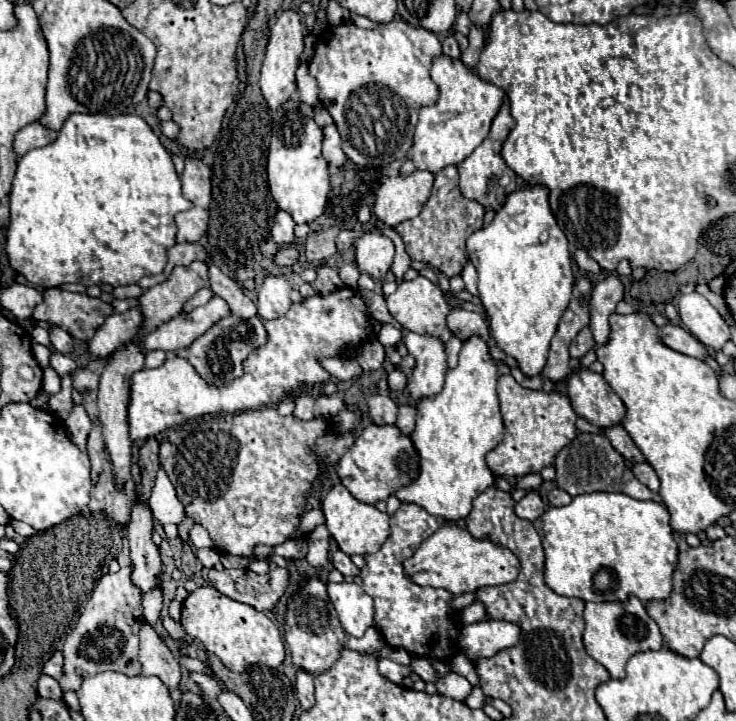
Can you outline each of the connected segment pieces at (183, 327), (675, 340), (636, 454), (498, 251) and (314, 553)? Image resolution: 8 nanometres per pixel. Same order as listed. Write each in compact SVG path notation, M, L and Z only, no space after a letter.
M213 295L207 305L197 307L187 315L177 315L169 323L163 323L163 327L147 335L143 339L143 349L145 351L161 349L161 351L173 351L173 353L177 353L183 347L187 349L197 337L201 337L209 327L213 327L217 321L221 321L229 313L231 309L227 301Z
M671 323L659 327L659 341L663 345L667 345L669 349L679 351L683 355L689 355L689 357L695 357L695 359L707 357L707 349L683 327L677 327L677 325L671 325Z
M611 425L605 427L603 433L607 435L607 439L611 441L611 445L629 461L645 461L645 457L641 455L641 451L635 447L635 443L631 441L631 437L627 435L627 431L621 425Z
M521 185L515 193L511 193L503 207L497 211L495 219L467 239L467 255L475 263L479 273L479 299L489 317L489 331L493 341L517 361L525 377L541 375L547 361L549 343L557 331L563 311L571 301L571 291L575 283L569 243L563 231L557 227L555 217L551 215L547 189Z
M326 525L317 526L309 535L306 560L314 568L327 566L330 537Z

